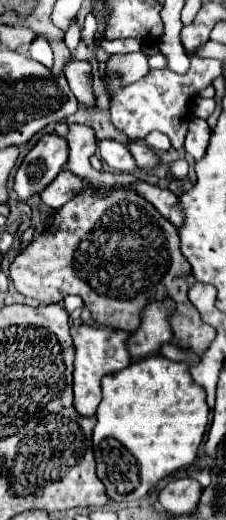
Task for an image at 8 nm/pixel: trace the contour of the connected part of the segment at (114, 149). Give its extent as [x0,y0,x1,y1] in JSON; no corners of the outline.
[97,140,138,172]

